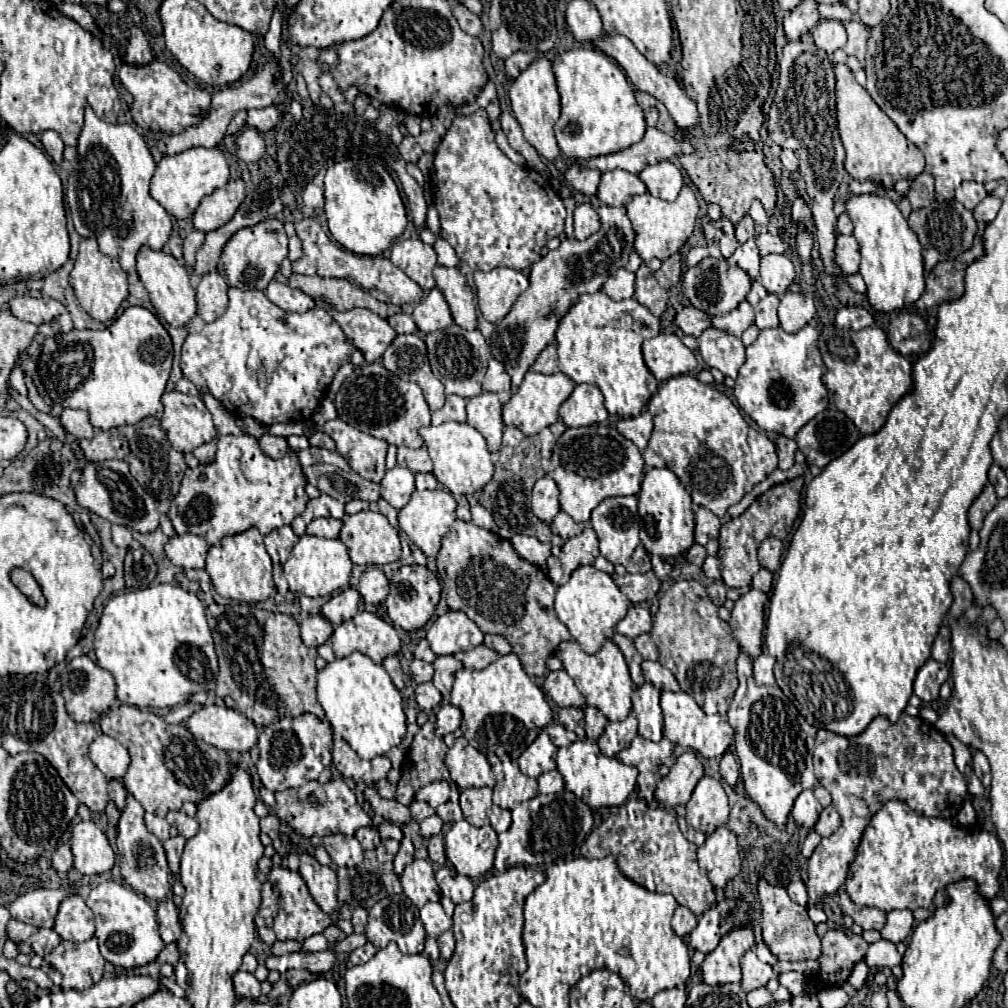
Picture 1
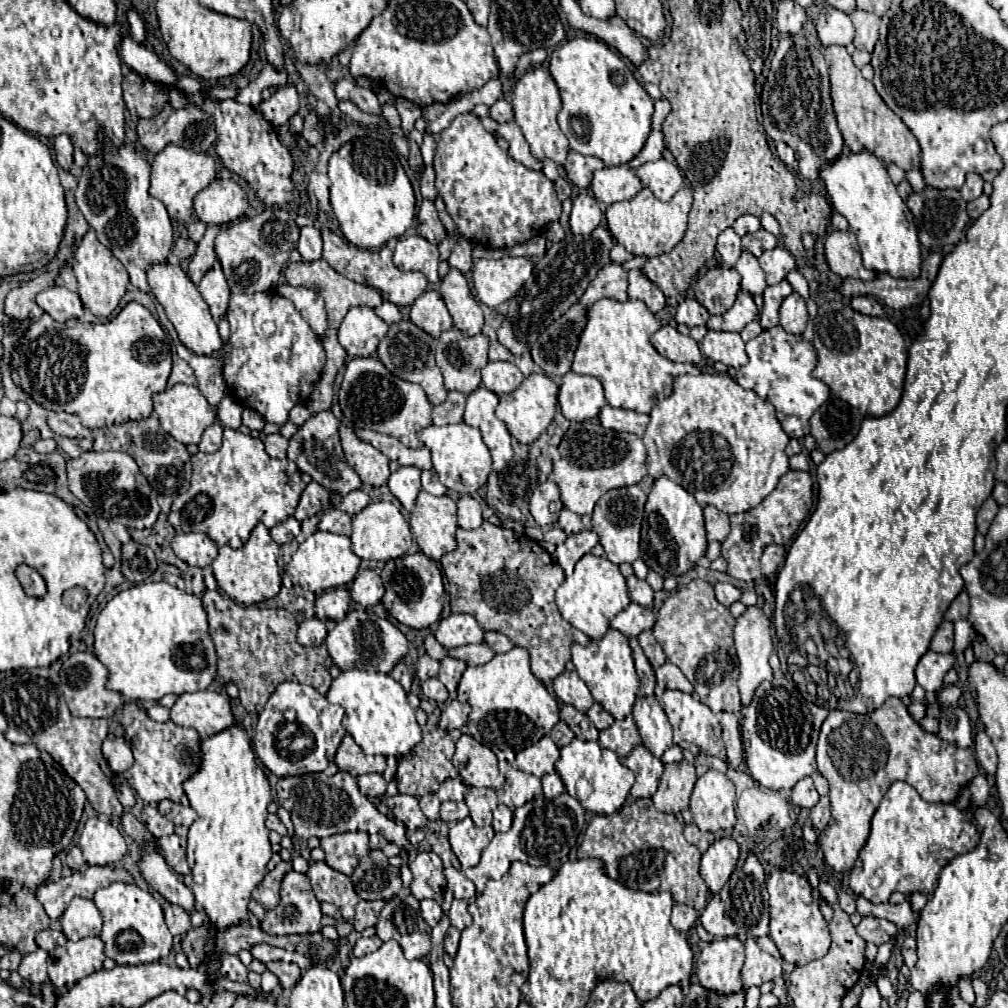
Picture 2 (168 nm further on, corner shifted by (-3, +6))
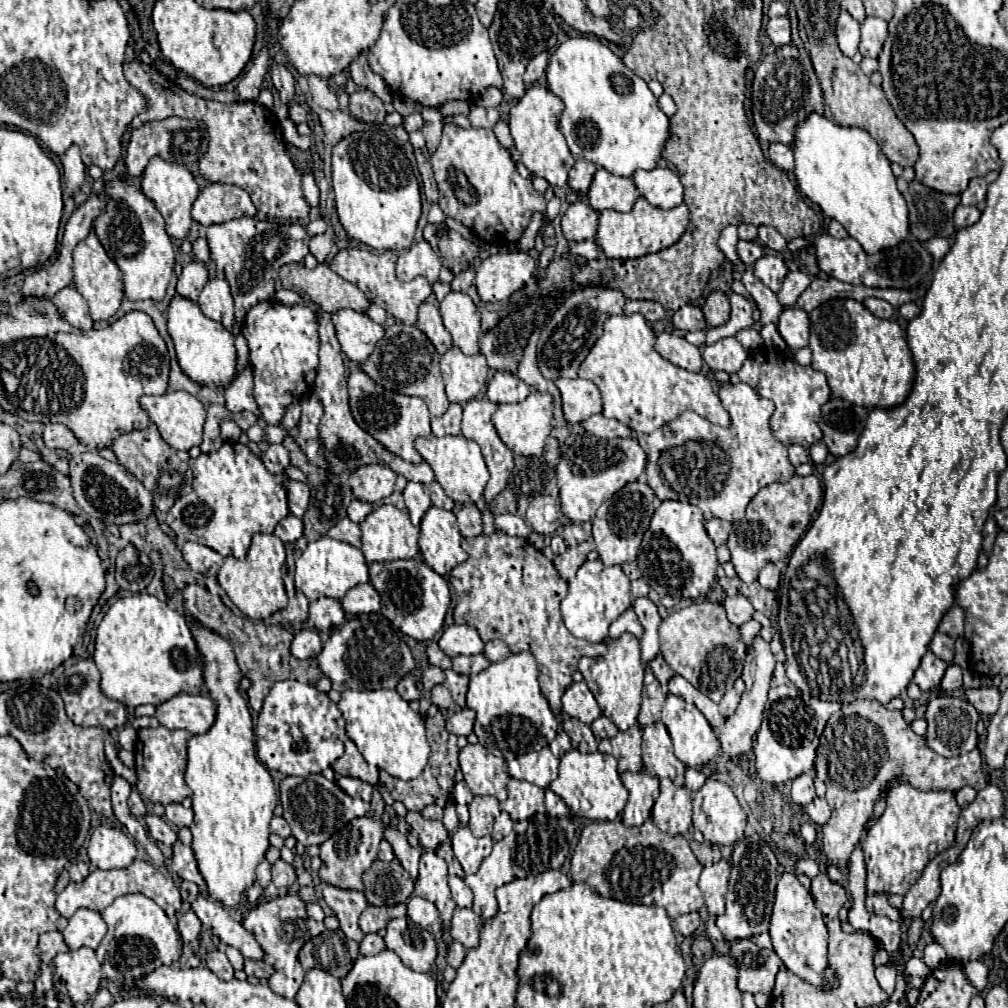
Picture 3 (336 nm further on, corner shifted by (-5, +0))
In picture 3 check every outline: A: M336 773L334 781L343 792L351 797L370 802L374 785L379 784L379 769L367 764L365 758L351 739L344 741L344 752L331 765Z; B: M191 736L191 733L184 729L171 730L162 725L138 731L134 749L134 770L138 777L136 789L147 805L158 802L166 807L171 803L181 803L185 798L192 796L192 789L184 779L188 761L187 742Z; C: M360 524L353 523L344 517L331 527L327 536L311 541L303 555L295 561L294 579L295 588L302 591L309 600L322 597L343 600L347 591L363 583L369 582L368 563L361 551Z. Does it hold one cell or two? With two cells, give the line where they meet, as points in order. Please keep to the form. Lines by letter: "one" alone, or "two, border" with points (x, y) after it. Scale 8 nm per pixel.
A: two, border (336, 776), (345, 775), (360, 778), (373, 786)
B: one
C: two, border (327, 536), (348, 542), (359, 548)

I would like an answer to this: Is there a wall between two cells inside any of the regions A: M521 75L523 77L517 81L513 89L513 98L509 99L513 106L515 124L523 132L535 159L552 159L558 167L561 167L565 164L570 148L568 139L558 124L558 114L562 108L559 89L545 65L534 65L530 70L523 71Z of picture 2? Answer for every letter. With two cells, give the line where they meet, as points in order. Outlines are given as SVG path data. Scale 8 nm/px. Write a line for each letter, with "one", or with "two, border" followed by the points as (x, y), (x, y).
A: one

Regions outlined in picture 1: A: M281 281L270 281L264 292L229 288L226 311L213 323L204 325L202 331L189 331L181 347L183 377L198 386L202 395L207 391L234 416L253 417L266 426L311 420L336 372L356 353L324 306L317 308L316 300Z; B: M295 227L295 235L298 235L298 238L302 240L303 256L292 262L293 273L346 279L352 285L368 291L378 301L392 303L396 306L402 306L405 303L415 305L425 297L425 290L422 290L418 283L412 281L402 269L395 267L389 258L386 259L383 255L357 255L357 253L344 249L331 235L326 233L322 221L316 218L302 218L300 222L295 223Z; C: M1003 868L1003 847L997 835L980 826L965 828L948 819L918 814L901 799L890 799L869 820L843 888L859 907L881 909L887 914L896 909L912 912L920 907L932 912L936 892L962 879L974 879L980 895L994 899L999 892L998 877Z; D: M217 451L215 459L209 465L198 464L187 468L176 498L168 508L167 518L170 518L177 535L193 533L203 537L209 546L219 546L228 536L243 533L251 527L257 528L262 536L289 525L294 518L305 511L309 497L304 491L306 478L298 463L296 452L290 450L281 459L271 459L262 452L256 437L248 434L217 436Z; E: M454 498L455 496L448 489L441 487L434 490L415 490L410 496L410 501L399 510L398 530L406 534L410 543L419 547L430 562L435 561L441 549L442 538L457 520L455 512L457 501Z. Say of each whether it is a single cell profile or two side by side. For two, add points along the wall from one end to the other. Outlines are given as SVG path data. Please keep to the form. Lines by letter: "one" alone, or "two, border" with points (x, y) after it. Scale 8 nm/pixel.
A: two, border (262, 292), (275, 304), (291, 312), (304, 312), (314, 307), (316, 308)
B: one
C: one
D: one
E: one

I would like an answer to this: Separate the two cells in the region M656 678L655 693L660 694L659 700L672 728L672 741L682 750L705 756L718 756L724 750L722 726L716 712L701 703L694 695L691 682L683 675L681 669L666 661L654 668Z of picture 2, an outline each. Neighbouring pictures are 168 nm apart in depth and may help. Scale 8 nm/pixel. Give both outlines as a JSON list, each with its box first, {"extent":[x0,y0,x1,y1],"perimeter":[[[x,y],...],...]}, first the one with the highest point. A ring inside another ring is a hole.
[{"extent":[654,661,694,694],"perimeter":[[[666,661],[663,665],[654,668],[656,678],[655,693],[661,694],[666,689],[684,691],[685,693],[694,694],[693,686],[688,681],[687,677],[683,675],[681,669]]]},{"extent":[659,689,724,756],"perimeter":[[[666,689],[659,695],[660,704],[672,728],[672,741],[682,750],[705,756],[718,756],[724,750],[722,726],[716,712],[701,703],[694,694]]]}]

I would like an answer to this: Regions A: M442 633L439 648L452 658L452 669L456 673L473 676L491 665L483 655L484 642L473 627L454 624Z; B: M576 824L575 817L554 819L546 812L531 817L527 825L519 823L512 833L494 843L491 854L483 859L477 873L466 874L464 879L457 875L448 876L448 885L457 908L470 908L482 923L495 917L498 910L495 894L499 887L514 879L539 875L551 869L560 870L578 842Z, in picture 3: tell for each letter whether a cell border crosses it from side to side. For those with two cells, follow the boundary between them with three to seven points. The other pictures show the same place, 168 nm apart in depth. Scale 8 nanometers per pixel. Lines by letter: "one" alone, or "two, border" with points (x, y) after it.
A: two, border (482, 652), (457, 655), (452, 658)
B: two, border (464, 879), (464, 883), (471, 891), (473, 897), (470, 907)

